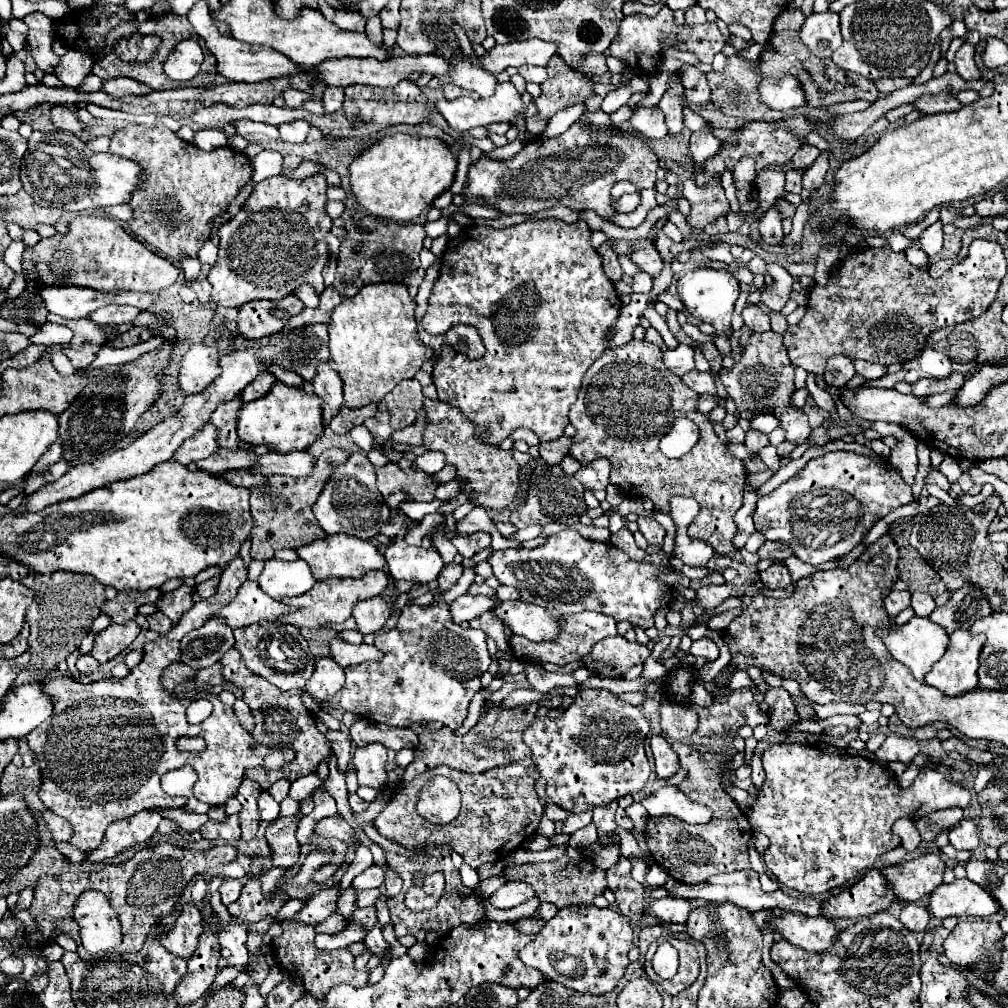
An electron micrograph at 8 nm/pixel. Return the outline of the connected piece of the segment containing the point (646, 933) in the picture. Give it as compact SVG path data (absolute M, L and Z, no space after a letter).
M650 925L650 927L644 927L644 929L640 931L638 949L640 949L640 959L642 959L642 963L644 963L644 955L646 955L646 951L648 951L648 945L650 945L652 941L658 941L660 937L666 937L666 935L670 935L670 931L668 931L664 925Z

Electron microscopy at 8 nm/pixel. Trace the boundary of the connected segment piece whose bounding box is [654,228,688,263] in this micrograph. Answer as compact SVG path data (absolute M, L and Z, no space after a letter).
M661 228L656 229L656 241L654 241L654 245L656 245L656 249L660 251L660 255L664 257L664 261L670 263L680 251L686 251L688 247L684 247L684 243L686 243L686 241L674 243L670 237L664 235L664 231Z

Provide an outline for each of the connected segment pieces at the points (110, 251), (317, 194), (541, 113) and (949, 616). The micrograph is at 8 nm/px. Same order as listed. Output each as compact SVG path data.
M80 215L68 223L68 233L56 233L50 239L40 239L32 249L32 263L36 267L38 287L50 285L78 285L98 291L144 291L156 293L176 283L180 271L174 263L158 257L140 241L132 239L118 221L108 217Z
M320 173L306 179L286 179L282 175L276 175L258 183L244 209L240 209L240 213L236 213L228 223L224 223L216 231L220 239L220 251L218 261L212 265L208 273L208 281L212 285L210 301L222 307L240 307L254 299L280 301L302 283L310 283L320 295L324 291L322 267L328 261L328 245L324 241L324 235L332 227L332 219L326 215L324 203L326 177Z
M552 57L546 71L548 79L542 83L542 95L534 101L538 107L536 119L548 121L558 111L584 103L588 97L596 95L596 83L580 73L572 73L572 69L568 69L560 57Z
M964 585L964 589L952 593L944 607L936 607L930 613L930 619L942 625L948 633L954 633L956 629L970 629L976 619L982 619L990 613L992 609L980 589Z

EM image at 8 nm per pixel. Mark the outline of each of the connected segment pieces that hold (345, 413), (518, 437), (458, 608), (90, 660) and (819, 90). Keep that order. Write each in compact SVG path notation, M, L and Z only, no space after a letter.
M342 405L340 413L332 419L330 429L332 429L334 433L338 433L338 435L344 435L344 433L352 431L354 427L362 425L364 419L372 417L374 413L376 413L376 405L366 405L364 409L348 409L346 405Z
M516 429L510 437L512 437L512 441L526 441L530 445L538 445L540 443L538 437L536 437L536 433L530 431L530 429Z
M460 595L458 599L454 599L450 603L450 613L454 617L454 623L462 623L462 621L470 621L478 615L482 615L484 611L492 609L494 601L484 597L484 595Z
M80 655L80 659L76 661L76 669L80 675L90 675L98 671L98 661L90 655Z
M788 7L776 21L772 29L772 37L764 47L764 53L760 57L760 73L764 77L776 77L782 79L784 75L794 75L800 81L800 87L806 95L806 103L810 107L822 107L822 105L832 105L832 103L844 103L844 101L856 101L856 99L866 99L874 103L878 99L878 91L874 87L874 81L868 77L860 77L856 73L846 73L838 71L836 67L828 67L828 63L816 59L808 49L802 45L799 32L804 23L804 13L796 7Z

